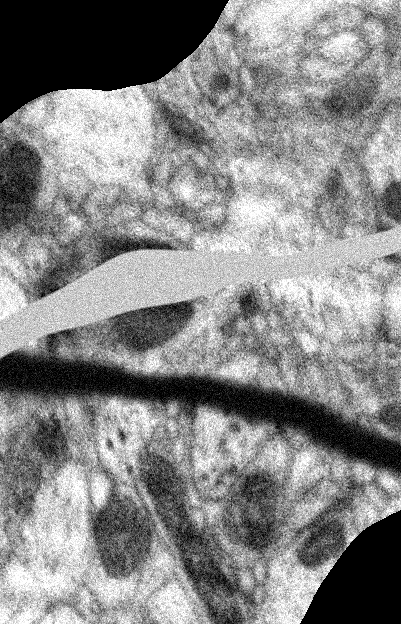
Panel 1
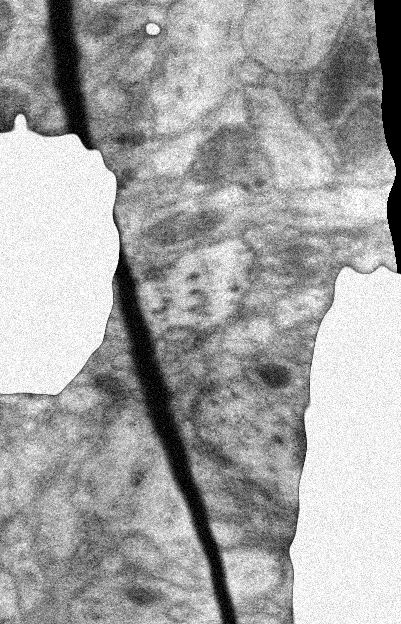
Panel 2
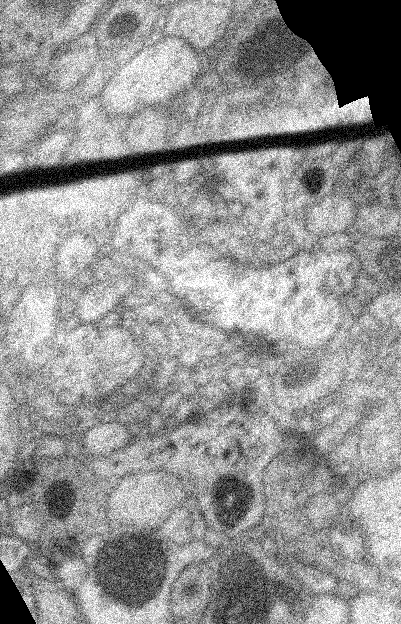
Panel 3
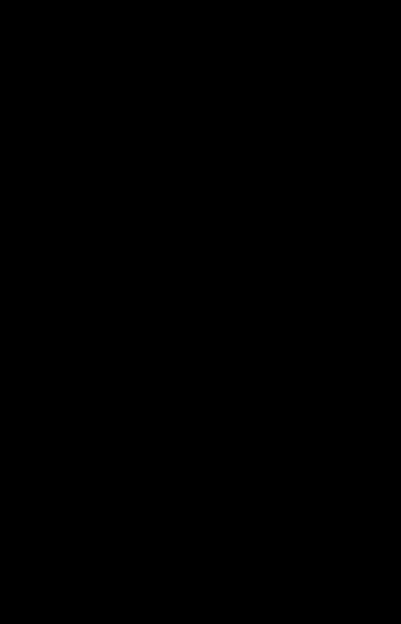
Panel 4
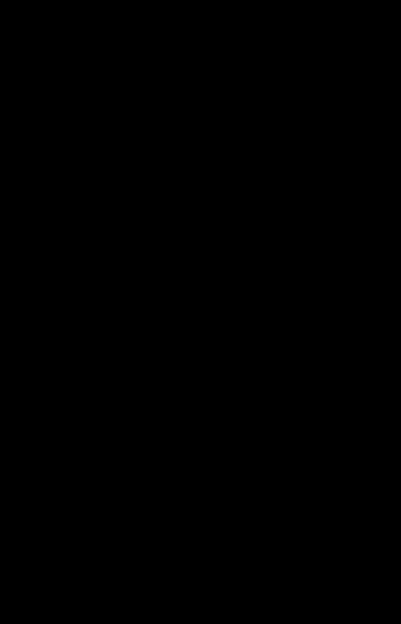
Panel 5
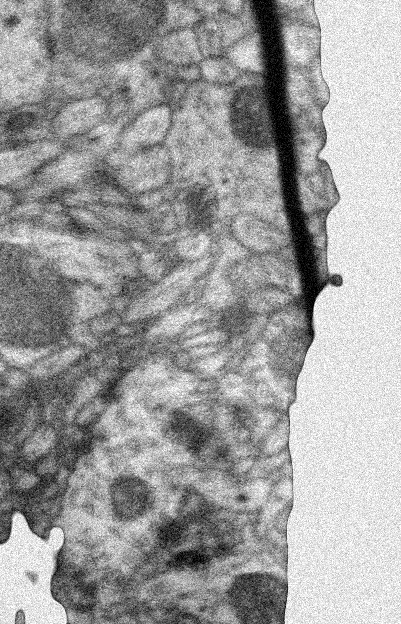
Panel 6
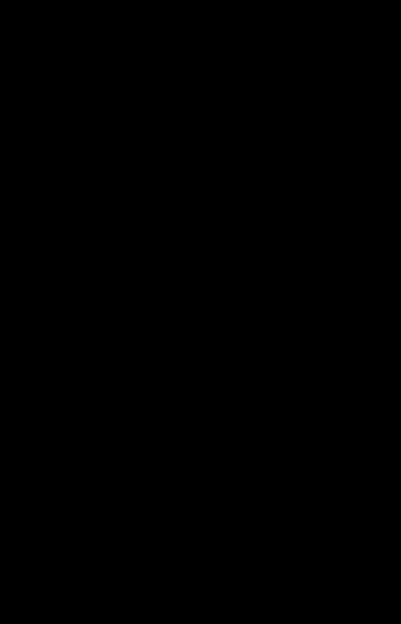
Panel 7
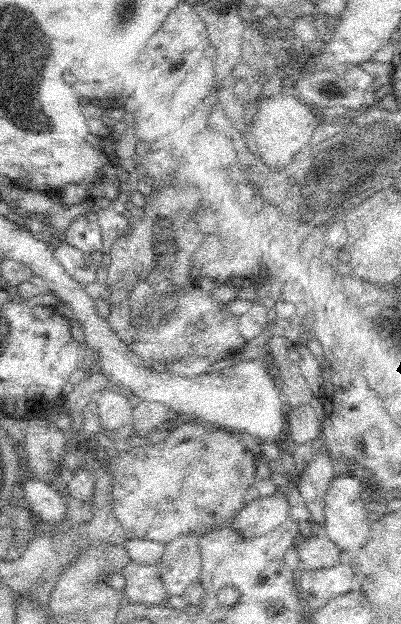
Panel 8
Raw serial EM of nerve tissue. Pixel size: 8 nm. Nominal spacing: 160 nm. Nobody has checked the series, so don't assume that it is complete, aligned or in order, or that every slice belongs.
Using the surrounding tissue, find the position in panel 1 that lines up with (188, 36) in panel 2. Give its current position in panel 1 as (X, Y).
(24, 570)

